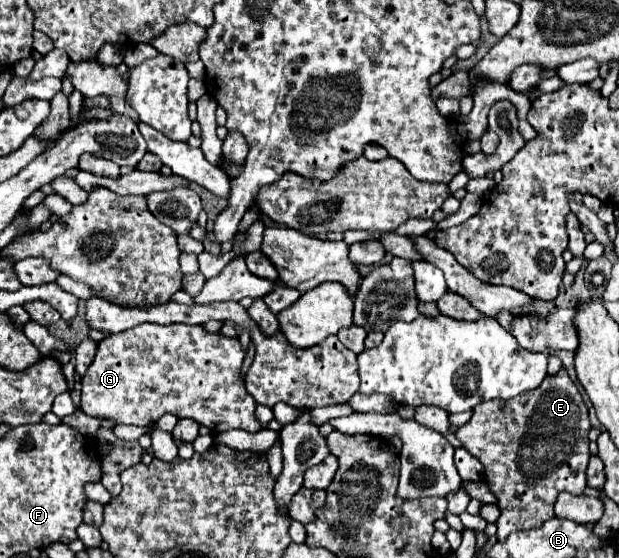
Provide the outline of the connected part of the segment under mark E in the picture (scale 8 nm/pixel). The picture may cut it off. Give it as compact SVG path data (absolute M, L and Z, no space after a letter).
M564 368L556 376L546 376L538 390L530 390L510 400L482 402L474 408L472 418L458 428L456 436L464 444L464 448L482 462L486 474L484 480L498 498L500 518L496 522L496 536L500 542L504 542L512 532L538 528L546 520L554 518L554 500L560 492L583 494L586 488L584 472L590 458L588 432L588 408L584 406L582 396L578 394L574 382L568 378Z

